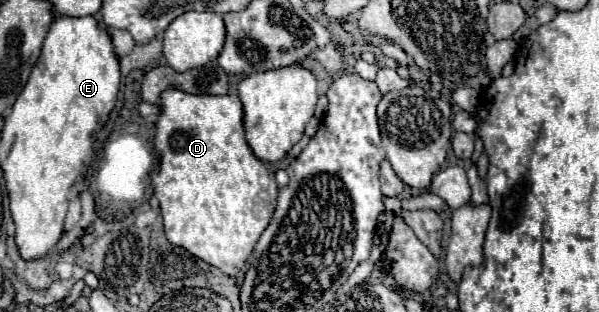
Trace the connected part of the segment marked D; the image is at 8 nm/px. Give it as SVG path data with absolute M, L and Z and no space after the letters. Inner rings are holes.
M171 87L171 89L165 89L161 93L161 105L159 105L159 109L161 111L157 115L157 123L155 123L157 131L155 131L155 139L153 139L155 151L159 155L159 171L153 175L153 191L155 191L155 197L159 199L159 205L161 205L161 215L163 215L163 223L165 223L165 235L167 235L167 239L173 245L183 247L193 257L203 259L205 263L221 269L227 275L235 275L249 261L249 257L253 253L253 247L255 247L255 241L259 241L259 233L263 233L263 229L267 229L267 225L269 225L269 221L273 217L273 211L275 211L277 193L279 193L273 171L267 167L267 163L263 163L261 159L257 159L253 155L253 151L249 149L249 145L245 141L243 105L241 105L239 97L235 97L235 95L191 95L191 93L185 93L185 91L179 91L179 89Z

